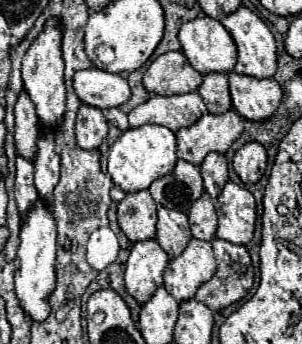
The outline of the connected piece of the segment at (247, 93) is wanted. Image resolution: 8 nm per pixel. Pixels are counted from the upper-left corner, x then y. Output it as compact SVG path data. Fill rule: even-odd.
M236 72L228 74L232 104L246 120L266 120L270 118L280 100L282 88L274 78L252 78Z

